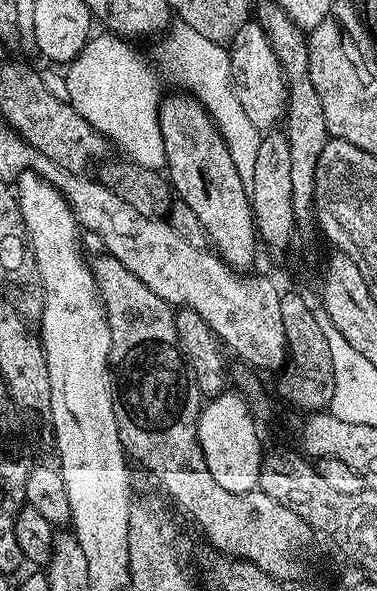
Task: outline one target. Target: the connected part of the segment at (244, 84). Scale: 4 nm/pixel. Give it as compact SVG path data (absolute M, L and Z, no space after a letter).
M248 21L243 27L237 28L233 39L228 44L230 52L230 68L236 97L240 97L240 105L244 105L244 113L248 113L248 121L260 129L270 129L274 123L286 113L286 75L282 72L280 61L262 32L257 21Z

